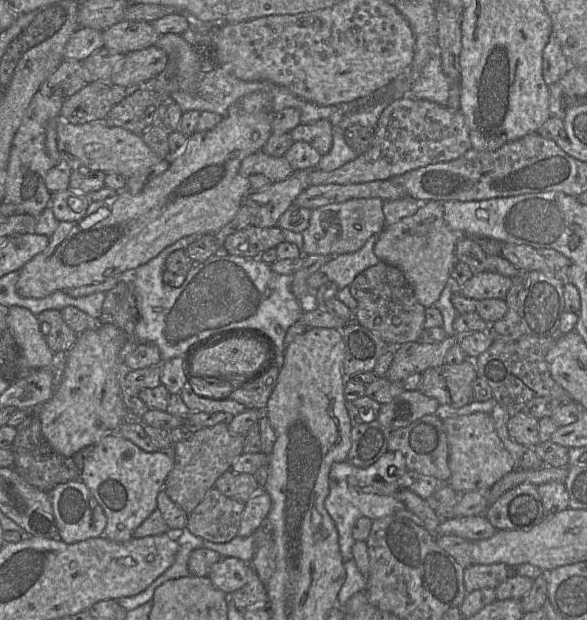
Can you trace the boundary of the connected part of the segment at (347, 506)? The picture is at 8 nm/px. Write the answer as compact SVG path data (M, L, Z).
M387 451L367 468L358 468L348 461L334 463L329 472L329 494L325 508L333 519L339 537L339 547L344 562L353 559L352 546L356 542L352 535L355 522L361 517L372 520L396 514L410 519L424 527L424 521L407 509L398 499L398 492L409 489L427 500L441 486L442 482L433 476L408 470L401 451Z

